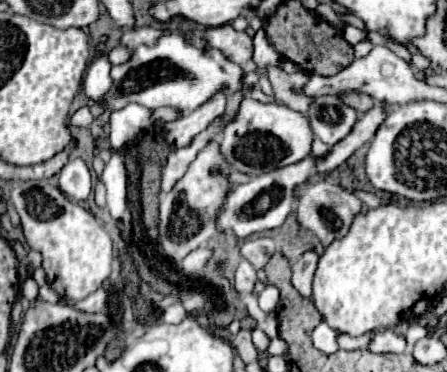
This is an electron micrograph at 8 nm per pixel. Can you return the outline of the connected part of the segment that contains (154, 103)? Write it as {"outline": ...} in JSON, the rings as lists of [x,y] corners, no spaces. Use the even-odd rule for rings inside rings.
{"outline":[[[168,34],[158,40],[156,46],[138,46],[132,50],[130,58],[118,66],[112,66],[110,78],[112,88],[102,98],[100,106],[108,112],[122,110],[126,104],[142,104],[146,108],[172,106],[182,112],[196,110],[210,94],[218,92],[222,86],[228,86],[228,94],[234,94],[240,88],[240,78],[244,76],[242,68],[230,60],[220,50],[198,50],[190,46],[182,36]]]}

